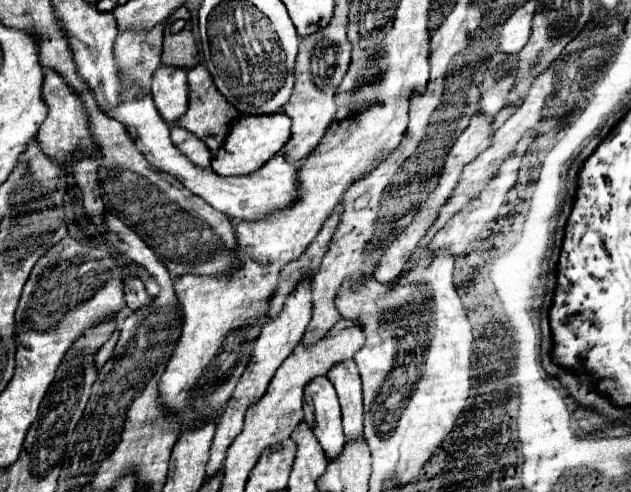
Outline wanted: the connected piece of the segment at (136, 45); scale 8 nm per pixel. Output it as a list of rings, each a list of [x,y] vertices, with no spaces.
[[[158,24],[150,32],[118,34],[114,44],[114,56],[122,72],[122,82],[126,86],[140,84],[144,92],[150,92],[152,74],[160,66],[162,32],[164,26]]]

